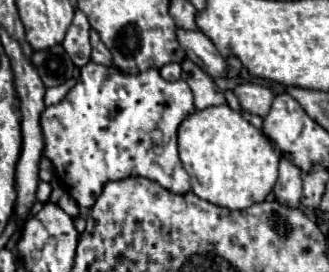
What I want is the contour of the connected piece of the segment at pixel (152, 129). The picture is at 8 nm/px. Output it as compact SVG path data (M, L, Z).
M90 61L80 69L80 79L68 91L66 99L58 105L50 105L40 113L40 127L44 137L44 153L54 163L54 173L62 183L68 183L68 193L78 205L90 207L94 203L102 183L114 179L126 179L130 175L142 175L158 181L162 187L174 193L190 191L190 177L186 175L182 161L178 159L176 131L186 115L194 113L194 97L186 81L166 81L158 69L142 71L138 75L122 75L112 67Z

